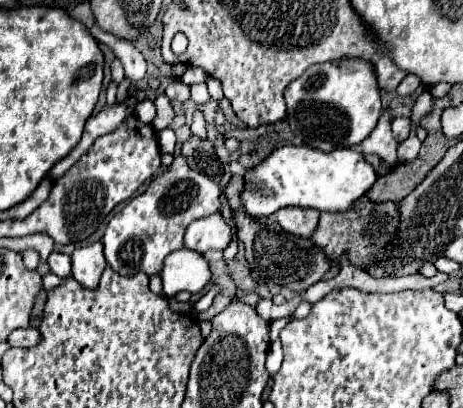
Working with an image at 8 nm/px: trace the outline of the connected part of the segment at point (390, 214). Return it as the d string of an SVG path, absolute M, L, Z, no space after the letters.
M366 196L360 198L348 212L330 214L322 212L316 232L312 234L312 242L330 258L332 266L340 266L344 252L348 254L348 262L356 268L368 270L380 252L380 248L388 246L398 236L400 210L396 202L372 202Z

